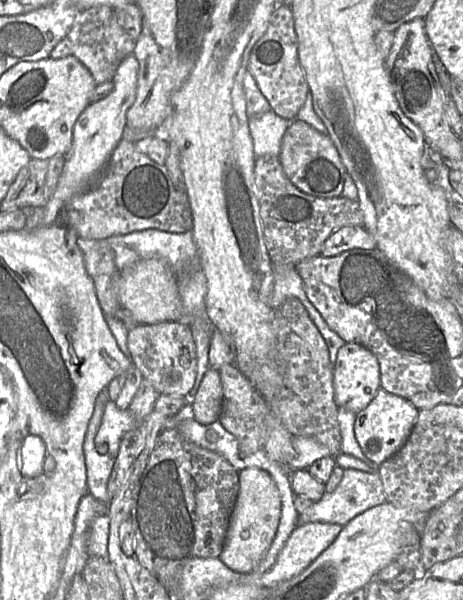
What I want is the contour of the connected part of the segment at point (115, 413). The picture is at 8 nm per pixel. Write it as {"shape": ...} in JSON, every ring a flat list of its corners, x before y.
{"shape":[[108,401,94,439,95,448,102,443,108,443,109,448,120,448,124,434,137,427,138,424,139,422,129,409,121,410,115,402]]}

